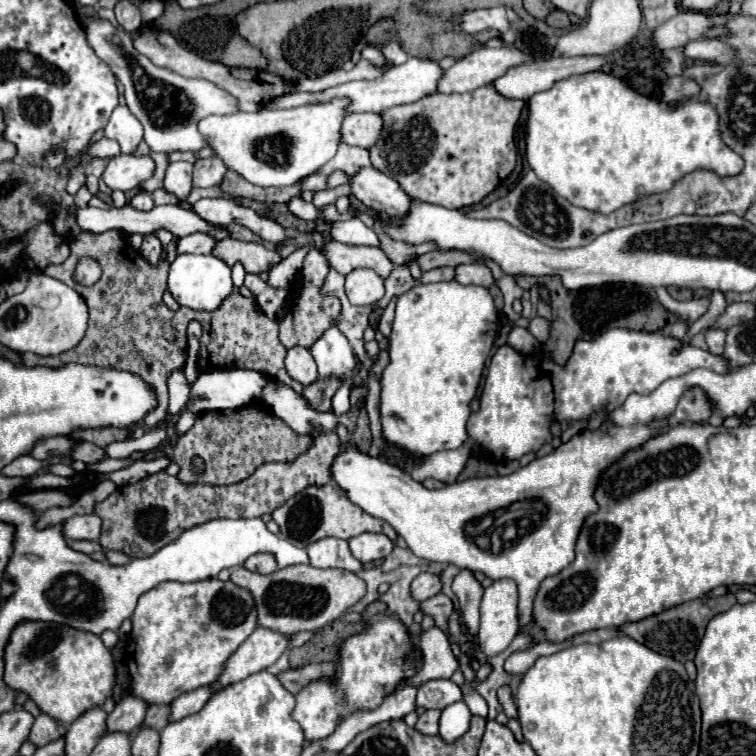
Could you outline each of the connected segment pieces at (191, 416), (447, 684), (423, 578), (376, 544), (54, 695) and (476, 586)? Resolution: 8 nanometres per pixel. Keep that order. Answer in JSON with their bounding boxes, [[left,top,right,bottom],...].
[[174,409,196,437],[416,679,462,709],[410,573,440,601],[348,533,394,563],[4,623,116,725],[452,571,482,637]]

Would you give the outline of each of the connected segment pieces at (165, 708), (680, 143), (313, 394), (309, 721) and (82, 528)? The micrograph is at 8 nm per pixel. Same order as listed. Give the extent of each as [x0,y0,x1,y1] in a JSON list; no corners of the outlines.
[[144,705,170,731],[526,69,744,215],[304,377,340,411],[294,617,416,741],[64,513,102,541]]

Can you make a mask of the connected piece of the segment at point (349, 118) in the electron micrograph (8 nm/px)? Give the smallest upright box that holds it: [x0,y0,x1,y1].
[340,113,382,149]

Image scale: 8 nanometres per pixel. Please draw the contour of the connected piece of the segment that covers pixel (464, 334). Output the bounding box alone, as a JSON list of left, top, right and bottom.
[380,283,498,453]

